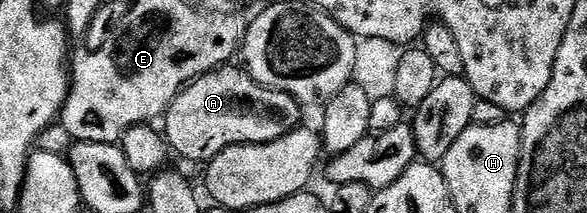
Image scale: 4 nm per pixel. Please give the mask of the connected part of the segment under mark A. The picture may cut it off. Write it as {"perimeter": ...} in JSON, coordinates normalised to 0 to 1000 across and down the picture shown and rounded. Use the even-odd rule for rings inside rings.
{"perimeter":[[[382,310],[337,357],[284,502],[281,653],[290,709],[319,751],[356,761],[399,676],[465,667],[511,596],[513,493],[492,441],[440,394],[412,315]]]}

